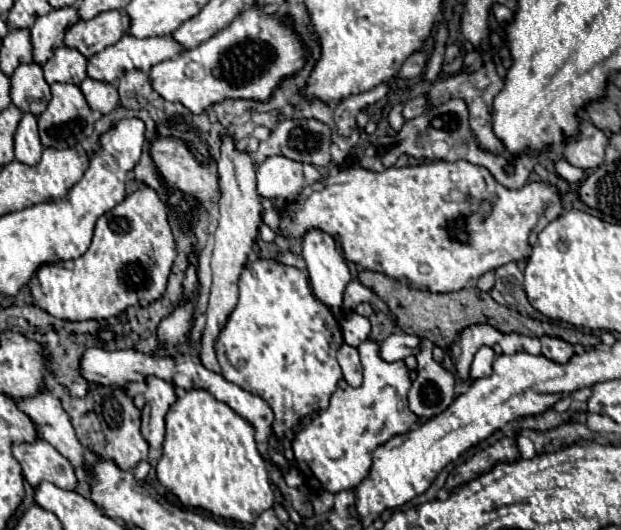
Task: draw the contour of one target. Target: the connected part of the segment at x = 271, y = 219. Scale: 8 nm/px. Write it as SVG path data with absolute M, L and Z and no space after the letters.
M268 209L268 211L264 211L262 213L262 221L272 229L272 231L276 231L276 233L279 233L278 231L278 219L280 219L280 209Z

